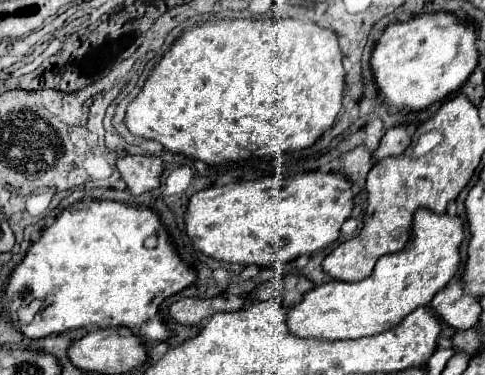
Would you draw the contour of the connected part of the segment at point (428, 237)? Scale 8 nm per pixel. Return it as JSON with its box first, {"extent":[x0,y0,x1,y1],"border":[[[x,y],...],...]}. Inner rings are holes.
{"extent":[287,208,465,340],"border":[[[419,208],[413,214],[413,224],[411,224],[411,240],[407,246],[395,254],[387,254],[377,260],[373,274],[365,278],[359,284],[339,284],[339,282],[329,282],[329,284],[319,284],[307,290],[301,298],[299,304],[293,304],[287,312],[287,326],[295,336],[301,338],[313,338],[313,340],[355,340],[355,338],[365,338],[365,336],[375,336],[379,332],[385,332],[399,324],[407,314],[411,314],[419,306],[431,304],[435,292],[447,286],[447,282],[457,274],[461,266],[461,254],[459,246],[465,238],[463,232],[463,222],[459,216],[451,214],[435,214],[427,208]]]}

